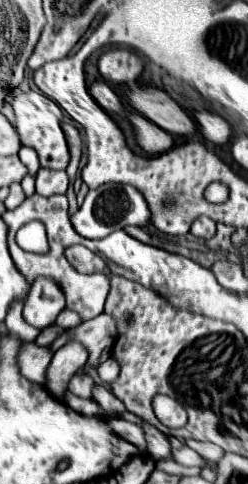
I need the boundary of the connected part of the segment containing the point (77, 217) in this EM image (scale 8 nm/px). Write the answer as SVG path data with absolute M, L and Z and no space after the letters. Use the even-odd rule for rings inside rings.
M107 183L107 185L101 185L99 189L89 189L79 211L75 215L71 215L71 225L85 239L103 239L105 235L109 235L117 229L123 229L125 225L137 225L137 227L147 225L147 221L149 221L147 211L149 211L147 203L135 187Z

